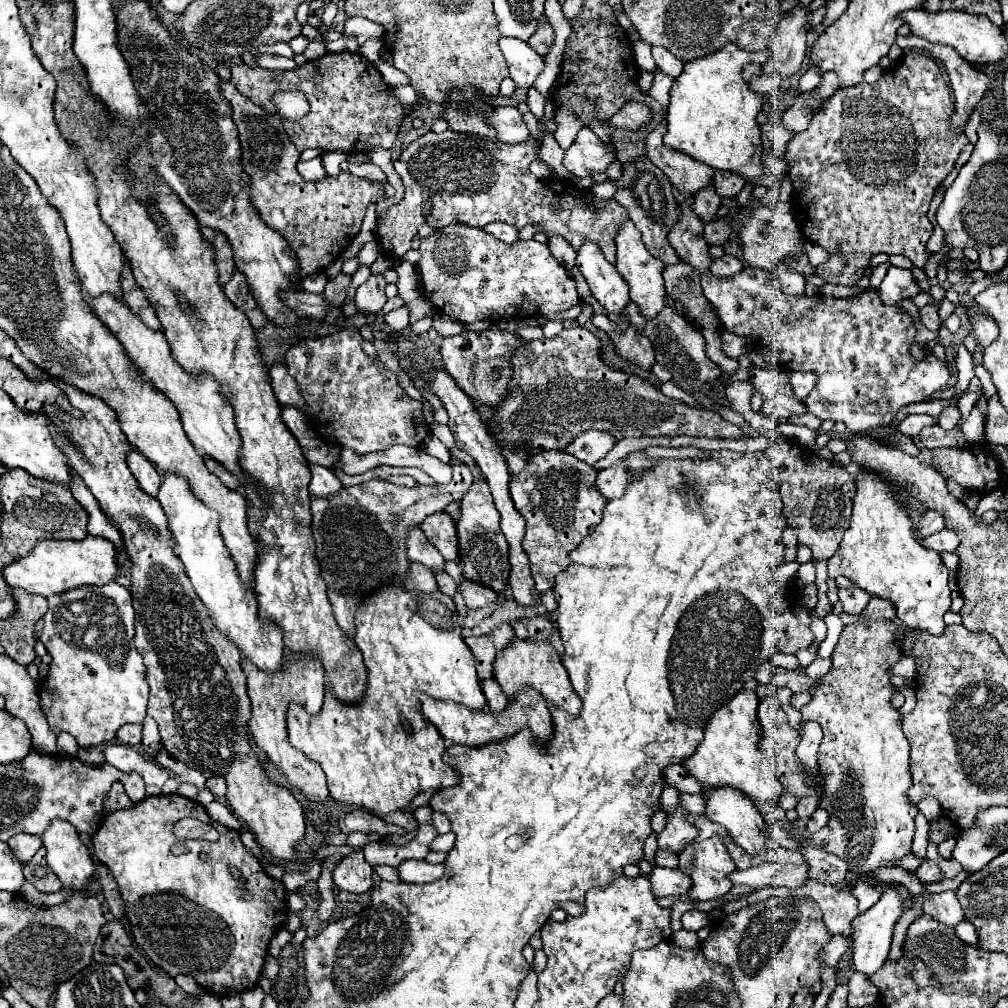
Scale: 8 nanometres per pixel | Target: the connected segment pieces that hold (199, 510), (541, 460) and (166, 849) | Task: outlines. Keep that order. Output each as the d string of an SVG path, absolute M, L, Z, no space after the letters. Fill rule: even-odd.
M165 475L157 499L169 519L169 531L175 541L175 553L183 561L185 573L189 575L197 597L207 607L213 625L219 629L219 633L223 633L223 637L235 643L241 651L241 657L255 663L255 667L267 673L279 671L279 667L283 665L283 633L277 625L273 627L269 621L259 619L255 591L243 587L237 577L235 563L231 561L231 555L223 545L219 533L219 515L213 509L205 507L191 493L187 481L177 475Z
M543 451L531 455L531 459L527 459L527 467L511 475L511 483L509 483L511 499L515 503L515 509L527 521L523 549L531 561L531 575L535 579L537 593L545 593L555 587L555 577L567 571L567 567L571 567L569 553L601 523L601 515L607 499L599 491L595 479L597 479L597 469L589 463L583 463L581 459L575 459L575 455L567 451Z
M157 795L145 797L131 809L119 809L105 815L99 823L97 833L93 835L93 853L95 859L107 865L113 873L119 885L119 893L125 901L125 917L131 925L133 939L157 967L161 967L171 977L179 973L191 975L201 987L219 997L239 995L259 981L273 929L283 925L287 919L285 887L281 881L263 873L261 863L241 843L239 831L213 821L205 807L197 801L181 795ZM185 817L195 817L203 823L213 825L219 833L219 839L215 843L203 839L187 841L187 853L173 855L171 847L177 843L173 825ZM229 867L237 867L243 873L243 877L247 879L245 889L241 889L233 879Z

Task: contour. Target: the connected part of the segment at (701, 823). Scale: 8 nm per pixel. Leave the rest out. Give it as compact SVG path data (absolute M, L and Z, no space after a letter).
M691 815L691 821L693 821L693 823L697 825L697 829L699 829L699 835L697 835L699 841L703 841L703 839L707 839L707 837L713 837L713 835L727 835L721 825L715 825L715 823L713 823L711 819L707 819L705 815Z

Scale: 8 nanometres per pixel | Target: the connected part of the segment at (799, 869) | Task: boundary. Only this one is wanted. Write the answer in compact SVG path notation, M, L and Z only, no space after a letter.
M761 863L749 867L745 871L735 869L729 875L733 885L747 885L753 891L763 887L789 887L797 889L807 879L807 863L791 865L791 863Z

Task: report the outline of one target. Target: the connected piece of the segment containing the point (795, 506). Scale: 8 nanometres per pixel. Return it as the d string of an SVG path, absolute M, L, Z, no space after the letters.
M777 441L767 451L767 457L779 469L781 497L785 503L787 523L797 529L799 543L807 545L813 551L813 559L829 559L849 527L853 497L855 497L855 479L837 463L821 459L817 453L803 449L791 441Z

